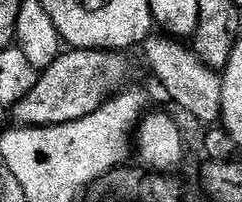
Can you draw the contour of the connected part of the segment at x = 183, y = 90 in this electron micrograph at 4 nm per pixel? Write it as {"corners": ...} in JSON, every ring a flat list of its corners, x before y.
{"corners":[[152,32,142,43,144,56,149,68,162,84,169,98,186,113,204,122,215,125,222,116,222,77,202,62,202,58,183,41,162,32]]}

